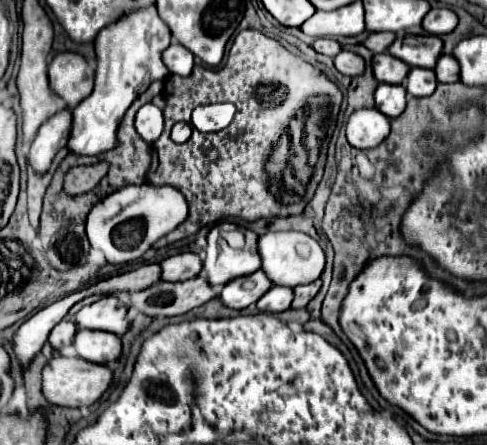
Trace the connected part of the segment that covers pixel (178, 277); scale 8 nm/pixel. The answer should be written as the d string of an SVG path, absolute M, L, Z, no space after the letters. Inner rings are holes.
M178 253L162 261L162 281L186 281L202 271L198 253Z

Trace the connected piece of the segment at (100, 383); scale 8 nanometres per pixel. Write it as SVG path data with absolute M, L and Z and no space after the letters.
M60 355L60 357L50 359L50 363L46 363L42 371L42 379L44 379L42 389L48 403L62 405L62 407L90 407L108 391L108 387L114 381L114 373L106 365L90 363L82 357Z

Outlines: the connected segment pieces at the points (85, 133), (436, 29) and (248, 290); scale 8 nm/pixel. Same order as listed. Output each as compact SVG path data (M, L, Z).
M156 3L134 9L132 13L118 17L112 25L106 25L96 37L96 81L94 91L74 109L72 133L68 147L78 155L100 155L114 149L116 129L132 105L132 101L146 91L152 81L168 77L168 69L160 55L170 45L170 29L158 17Z
M430 9L422 21L424 31L432 33L432 35L446 35L450 31L454 31L458 23L458 17L452 9Z
M260 269L260 271L252 273L250 277L238 277L238 281L230 281L230 285L224 287L220 299L230 309L244 309L244 307L256 303L270 287L272 287L270 279Z

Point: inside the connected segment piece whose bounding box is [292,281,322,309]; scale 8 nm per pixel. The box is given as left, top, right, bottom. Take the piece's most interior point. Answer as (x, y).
(303, 293)

